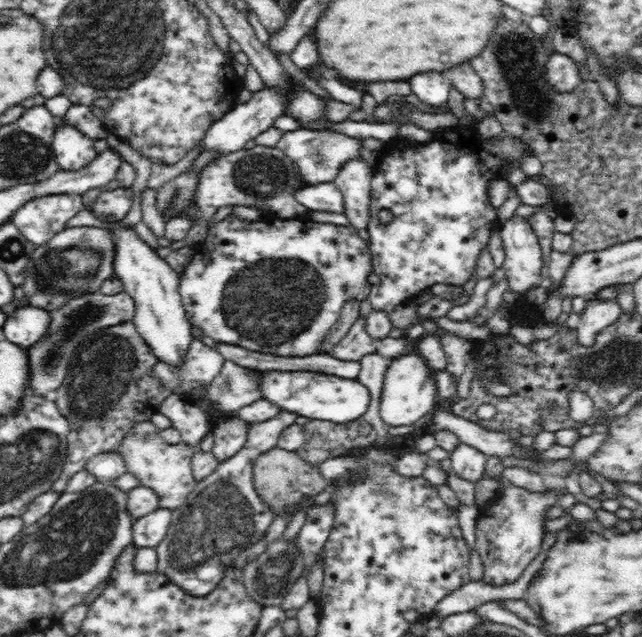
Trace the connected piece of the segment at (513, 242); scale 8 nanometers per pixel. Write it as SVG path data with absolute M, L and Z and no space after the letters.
M514 215L499 227L506 260L503 262L508 289L522 296L542 282L542 249L530 223Z

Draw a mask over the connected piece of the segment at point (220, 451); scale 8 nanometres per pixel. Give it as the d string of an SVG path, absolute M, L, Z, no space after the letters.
M233 414L211 428L211 433L214 436L211 452L219 463L232 458L244 446L248 427L249 423Z

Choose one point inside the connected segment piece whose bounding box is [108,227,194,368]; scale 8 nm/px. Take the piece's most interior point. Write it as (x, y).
(160, 318)

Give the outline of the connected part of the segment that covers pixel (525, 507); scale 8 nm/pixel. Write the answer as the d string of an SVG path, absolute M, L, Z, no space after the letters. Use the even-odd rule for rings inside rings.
M502 475L498 479L500 492L487 506L479 508L476 520L476 547L482 566L484 567L484 583L500 587L516 583L524 570L542 552L544 544L544 518L546 511L558 504L557 490L546 492L530 492L525 488L514 486Z

